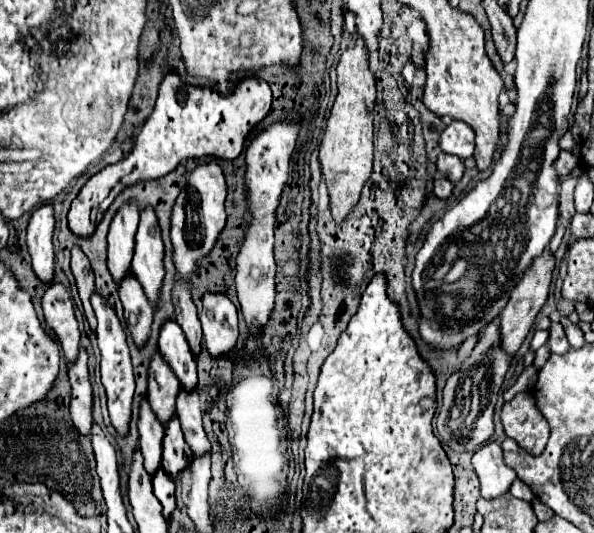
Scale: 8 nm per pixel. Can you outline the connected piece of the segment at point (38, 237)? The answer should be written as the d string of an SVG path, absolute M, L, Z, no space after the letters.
M41 206L33 212L27 228L27 246L31 254L31 266L41 284L51 284L55 280L55 270L53 270L53 228L55 228L55 218L53 218L53 208L51 206Z

